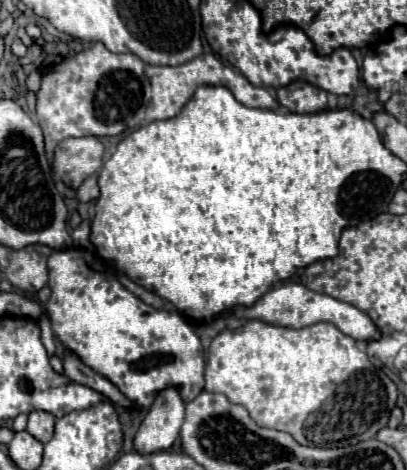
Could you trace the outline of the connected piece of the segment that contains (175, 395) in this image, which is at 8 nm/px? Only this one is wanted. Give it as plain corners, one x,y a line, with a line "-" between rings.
168,386
160,390
136,432
134,450
140,454
168,450
180,434
180,426
184,422
184,408
186,404
178,388

